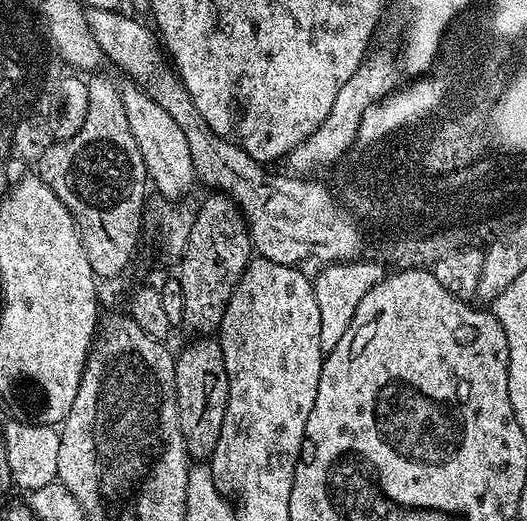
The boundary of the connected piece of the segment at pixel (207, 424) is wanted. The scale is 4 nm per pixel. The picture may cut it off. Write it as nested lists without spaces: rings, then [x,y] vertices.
[[[210,335],[190,340],[194,341],[188,342],[182,350],[177,350],[174,358],[178,422],[191,458],[209,459],[214,453],[216,439],[220,439],[220,427],[224,427],[224,411],[230,390],[228,375],[224,367],[221,340]]]

